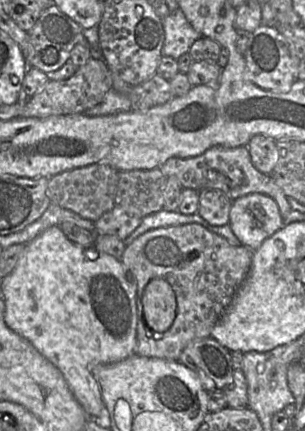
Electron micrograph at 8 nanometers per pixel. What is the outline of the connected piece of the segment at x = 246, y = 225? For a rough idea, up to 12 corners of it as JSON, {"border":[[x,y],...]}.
{"border":[[272,197],[233,200],[229,225],[255,251],[284,226]]}

